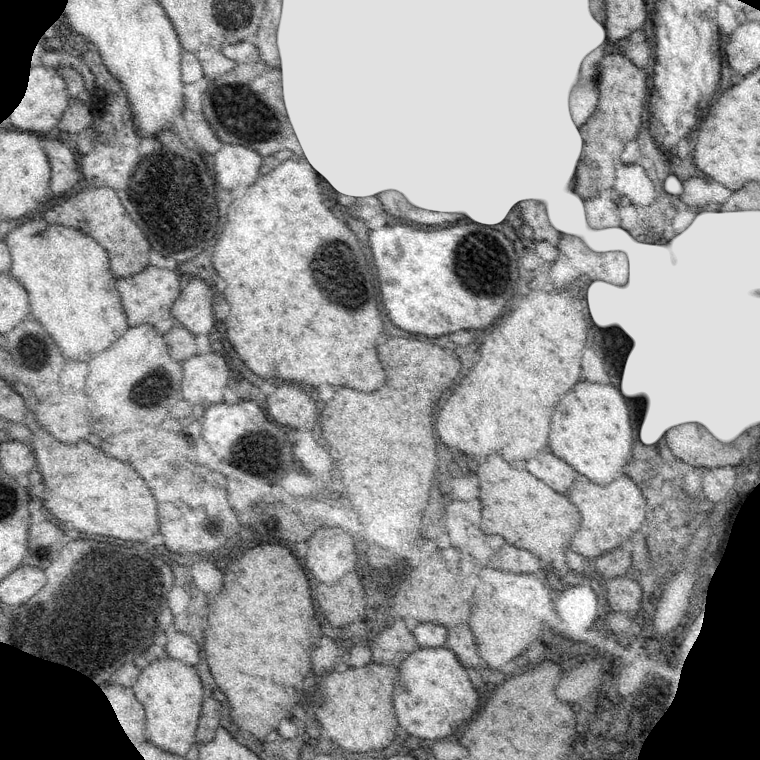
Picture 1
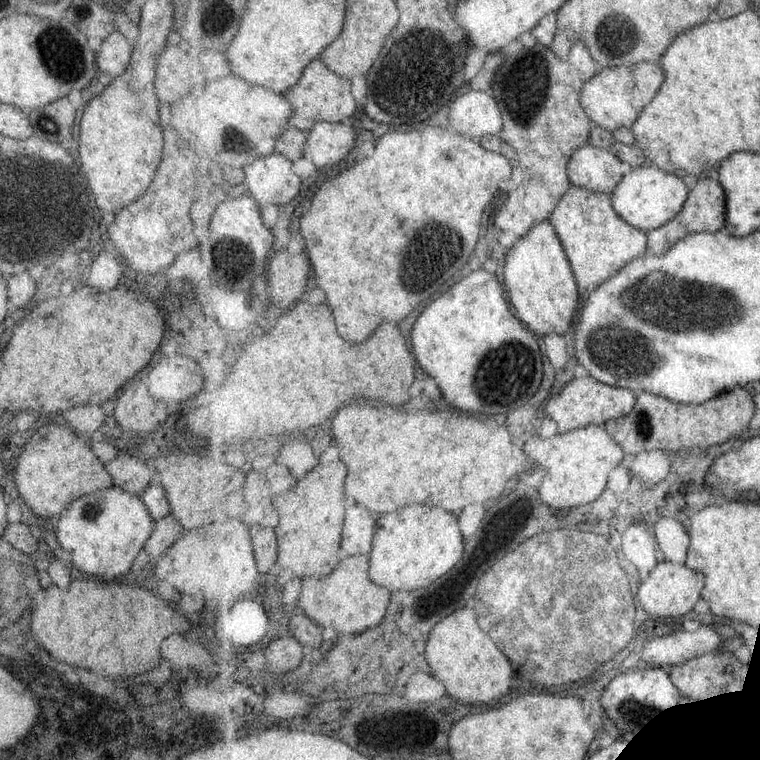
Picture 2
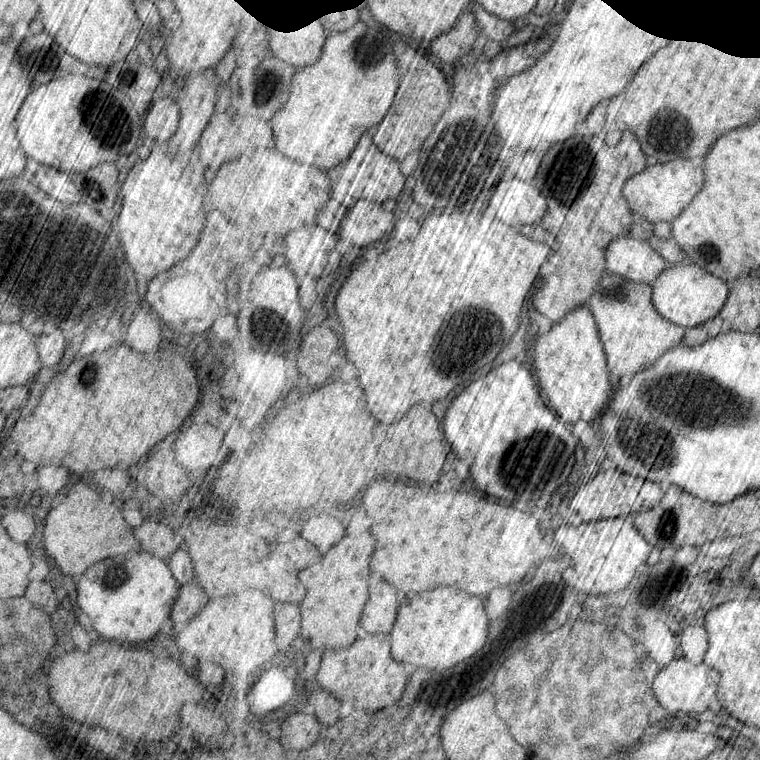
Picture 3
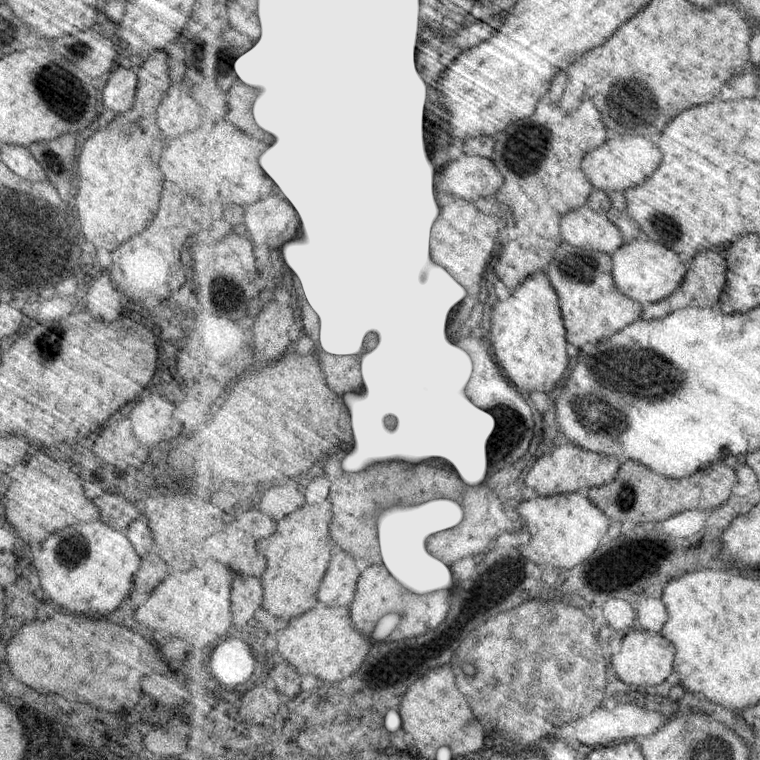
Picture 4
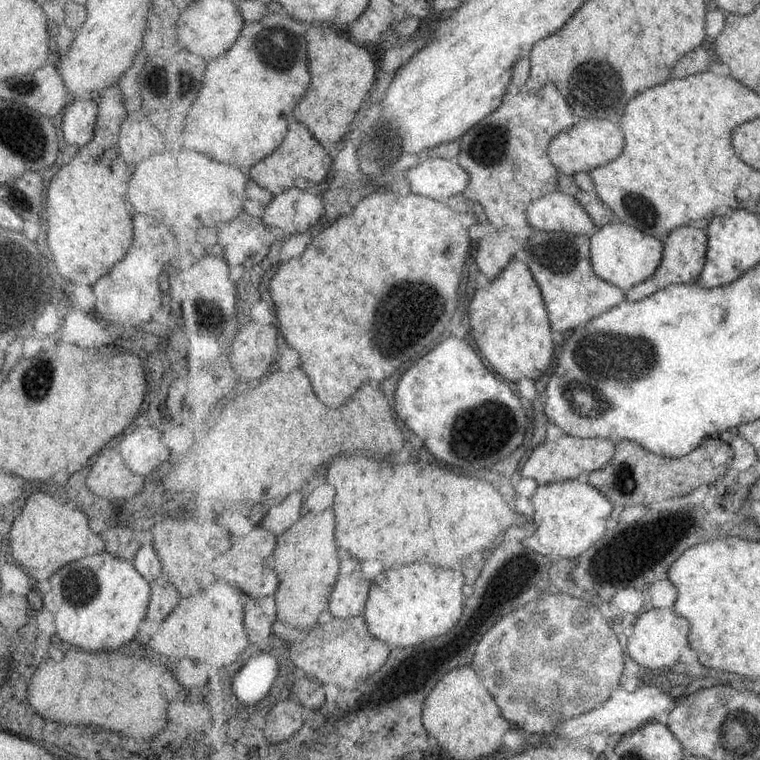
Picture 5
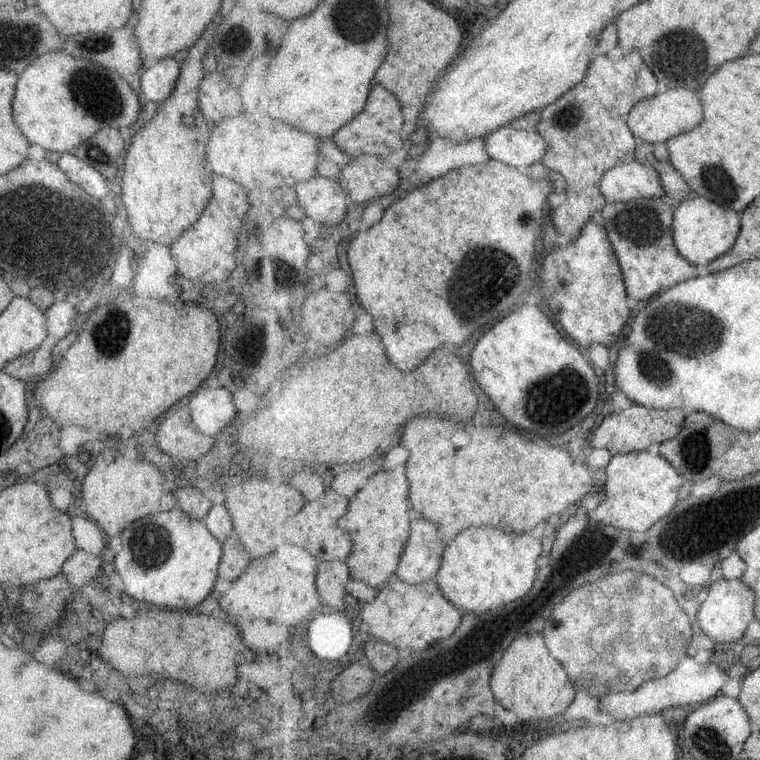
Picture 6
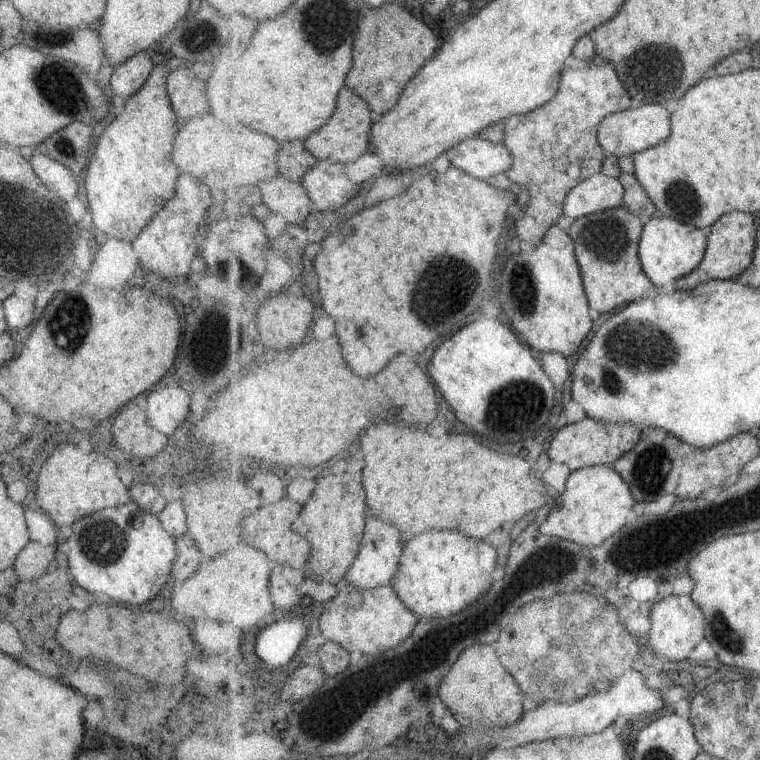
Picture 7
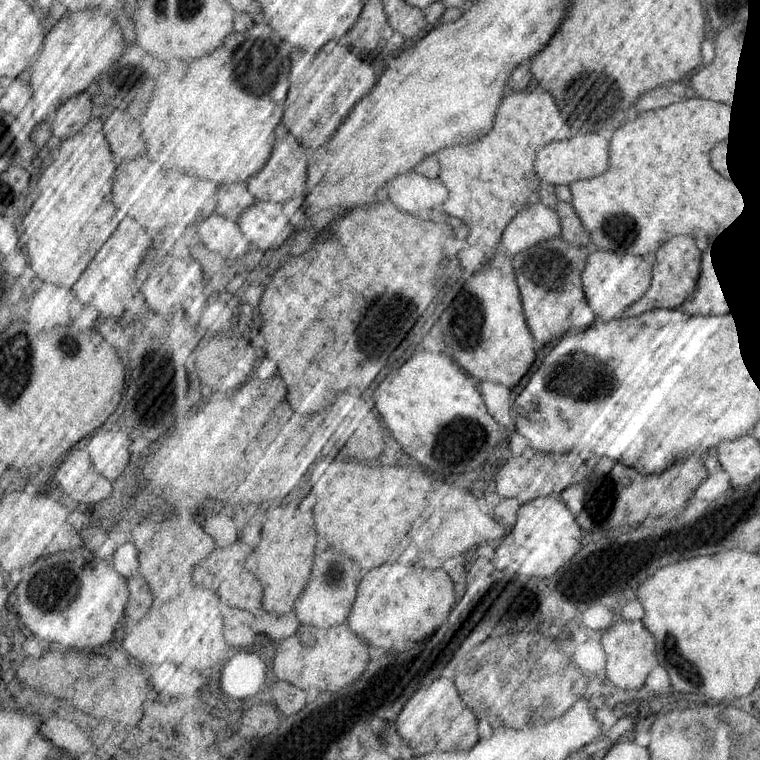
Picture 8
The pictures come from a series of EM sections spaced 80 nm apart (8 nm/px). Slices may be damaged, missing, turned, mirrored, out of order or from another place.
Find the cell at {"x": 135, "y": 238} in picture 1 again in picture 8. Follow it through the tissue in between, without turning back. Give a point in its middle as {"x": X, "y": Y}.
{"x": 325, "y": 85}

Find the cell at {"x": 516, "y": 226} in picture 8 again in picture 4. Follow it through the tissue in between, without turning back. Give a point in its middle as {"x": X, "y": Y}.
{"x": 593, "y": 230}

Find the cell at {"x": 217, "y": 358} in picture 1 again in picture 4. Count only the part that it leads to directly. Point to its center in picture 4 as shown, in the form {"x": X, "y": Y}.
{"x": 274, "y": 222}

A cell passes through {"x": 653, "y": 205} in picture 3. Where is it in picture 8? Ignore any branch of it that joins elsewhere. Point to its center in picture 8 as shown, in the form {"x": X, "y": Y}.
{"x": 585, "y": 156}

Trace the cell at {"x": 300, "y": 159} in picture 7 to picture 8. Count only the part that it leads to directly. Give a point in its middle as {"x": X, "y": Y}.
{"x": 233, "y": 200}

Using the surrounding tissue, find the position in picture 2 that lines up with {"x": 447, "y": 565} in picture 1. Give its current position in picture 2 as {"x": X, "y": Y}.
{"x": 223, "y": 486}

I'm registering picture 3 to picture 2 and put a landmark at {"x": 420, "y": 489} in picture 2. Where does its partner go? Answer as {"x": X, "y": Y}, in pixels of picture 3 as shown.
{"x": 444, "y": 573}

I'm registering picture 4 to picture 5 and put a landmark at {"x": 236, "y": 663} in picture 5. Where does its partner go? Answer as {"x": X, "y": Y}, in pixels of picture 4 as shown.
{"x": 220, "y": 641}

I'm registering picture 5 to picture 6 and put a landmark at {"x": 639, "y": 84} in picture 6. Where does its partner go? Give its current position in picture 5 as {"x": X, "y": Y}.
{"x": 554, "y": 112}

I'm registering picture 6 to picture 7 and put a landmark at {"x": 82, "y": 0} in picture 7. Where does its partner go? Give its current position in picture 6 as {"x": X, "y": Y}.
{"x": 105, "y": 6}

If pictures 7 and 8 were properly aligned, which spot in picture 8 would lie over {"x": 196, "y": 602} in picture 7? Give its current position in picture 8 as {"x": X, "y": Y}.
{"x": 150, "y": 645}

